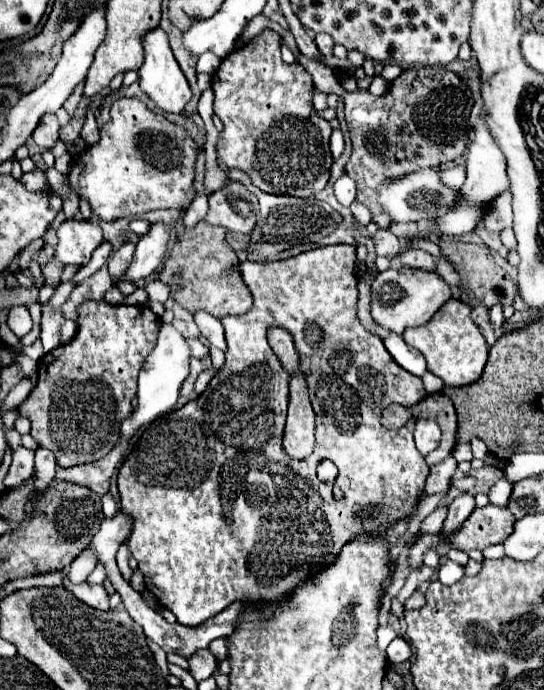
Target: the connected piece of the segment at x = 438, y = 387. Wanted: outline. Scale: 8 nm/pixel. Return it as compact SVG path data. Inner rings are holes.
M427 372L421 380L423 380L423 386L425 386L427 394L437 394L437 392L443 390L443 380L439 380L439 378L437 378L435 374L431 374L431 372Z

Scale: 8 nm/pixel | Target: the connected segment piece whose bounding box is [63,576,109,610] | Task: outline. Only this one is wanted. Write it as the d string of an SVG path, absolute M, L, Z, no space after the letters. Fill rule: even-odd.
M69 576L63 578L63 586L73 592L75 598L79 598L81 602L97 608L97 610L107 610L109 604L107 604L107 592L103 588L103 584L89 584L89 582L81 582L81 584L73 584L69 580Z

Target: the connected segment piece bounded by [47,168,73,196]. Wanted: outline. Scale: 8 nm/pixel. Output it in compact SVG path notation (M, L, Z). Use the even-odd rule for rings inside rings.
M47 168L47 180L49 180L49 186L51 186L57 194L61 194L61 196L73 196L73 194L69 192L69 188L67 188L67 178L65 178L65 174L59 174L55 168Z

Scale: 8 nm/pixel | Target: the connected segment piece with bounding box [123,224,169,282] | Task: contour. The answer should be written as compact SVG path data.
M153 224L151 230L145 236L141 236L133 256L133 264L127 268L123 280L137 282L151 276L165 254L167 240L169 240L169 230L163 224Z

